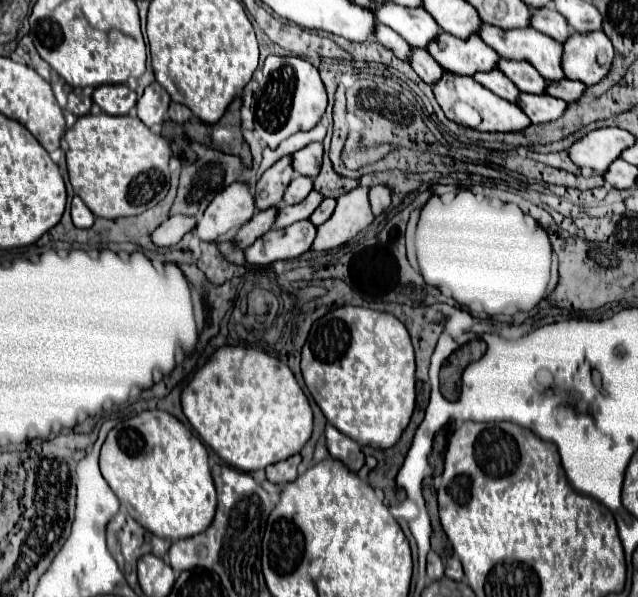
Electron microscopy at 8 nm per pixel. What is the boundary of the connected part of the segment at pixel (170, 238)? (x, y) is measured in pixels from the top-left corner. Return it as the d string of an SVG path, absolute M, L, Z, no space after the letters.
M170 217L152 233L152 243L160 249L174 247L188 231L192 231L196 219L190 217Z

